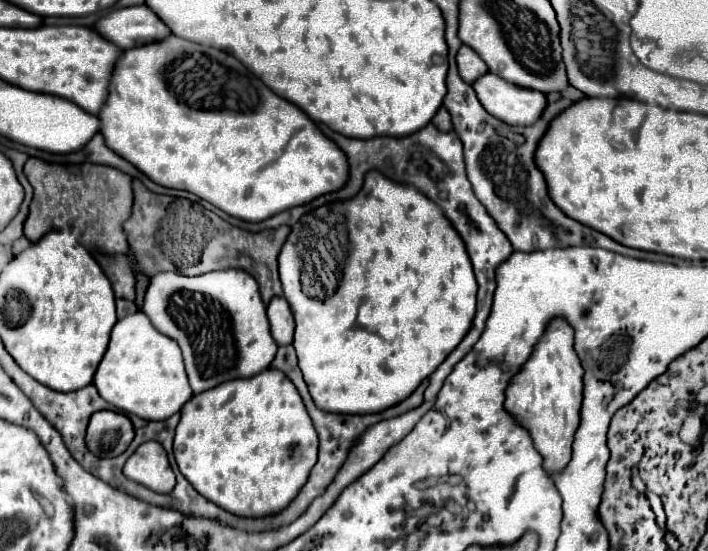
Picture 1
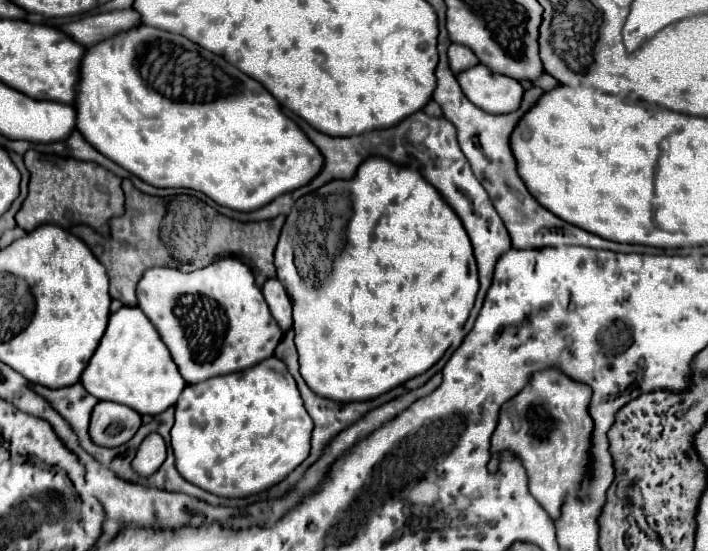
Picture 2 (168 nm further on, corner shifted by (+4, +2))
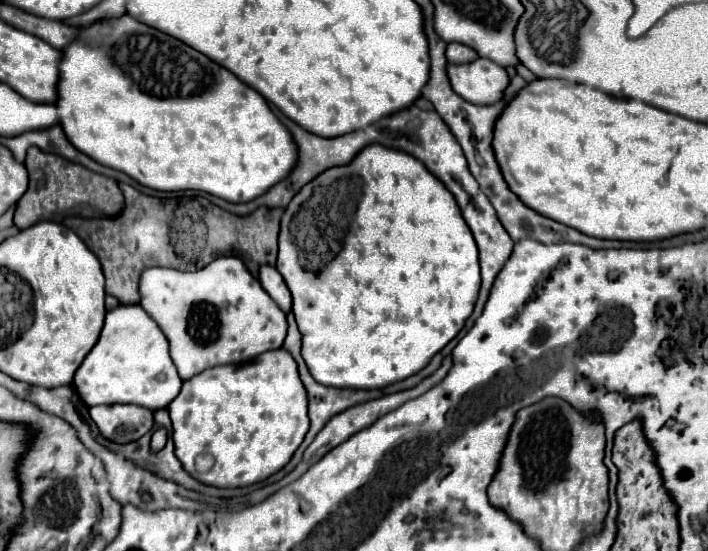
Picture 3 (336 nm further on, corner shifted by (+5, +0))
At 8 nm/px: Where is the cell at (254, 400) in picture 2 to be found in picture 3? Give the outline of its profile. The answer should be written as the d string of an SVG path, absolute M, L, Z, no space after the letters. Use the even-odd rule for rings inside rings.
M284 348L260 354L254 362L214 366L212 370L204 370L204 374L196 374L196 378L184 382L180 394L168 406L168 412L172 418L172 438L178 460L196 480L216 488L240 488L266 480L288 464L310 426L308 394L300 382L296 360ZM203 462L212 462L211 468L201 468Z

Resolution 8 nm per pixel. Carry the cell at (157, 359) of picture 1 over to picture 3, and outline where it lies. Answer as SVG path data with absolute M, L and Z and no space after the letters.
M120 304L106 312L102 334L96 342L96 346L86 354L84 362L74 374L74 386L80 396L80 400L86 406L98 406L98 404L138 404L146 406L150 410L166 408L180 392L182 378L178 376L178 370L168 354L168 340L164 332L158 328L158 324L146 314L146 310L140 304Z

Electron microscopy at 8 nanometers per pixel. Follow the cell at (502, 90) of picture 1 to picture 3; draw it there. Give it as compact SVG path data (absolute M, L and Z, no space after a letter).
M476 58L476 62L470 62L468 66L448 64L446 70L452 90L468 102L494 104L502 98L504 88L508 86L506 68L488 58Z

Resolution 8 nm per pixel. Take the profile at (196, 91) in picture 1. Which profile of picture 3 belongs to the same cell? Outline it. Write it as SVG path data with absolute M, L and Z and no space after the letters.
M124 14L120 18L98 20L98 22L92 22L90 26L82 26L78 32L78 38L74 38L62 50L64 50L64 58L60 58L60 86L56 86L56 92L58 92L56 108L60 110L60 126L66 134L66 138L72 142L72 146L76 146L76 150L84 150L84 154L88 154L92 160L128 174L142 186L162 190L162 192L202 190L202 192L208 192L208 194L218 196L228 202L250 202L250 200L258 198L260 194L264 194L270 186L274 186L276 182L286 178L298 160L296 144L292 142L290 132L286 130L284 124L280 124L280 120L276 120L276 116L270 112L266 100L256 90L252 90L250 86L244 86L244 82L240 82L232 72L218 66L216 62L212 62L210 58L200 54L198 50L186 46L184 42L180 42L156 28L150 28L150 26L138 22L136 18L132 18L128 14Z

